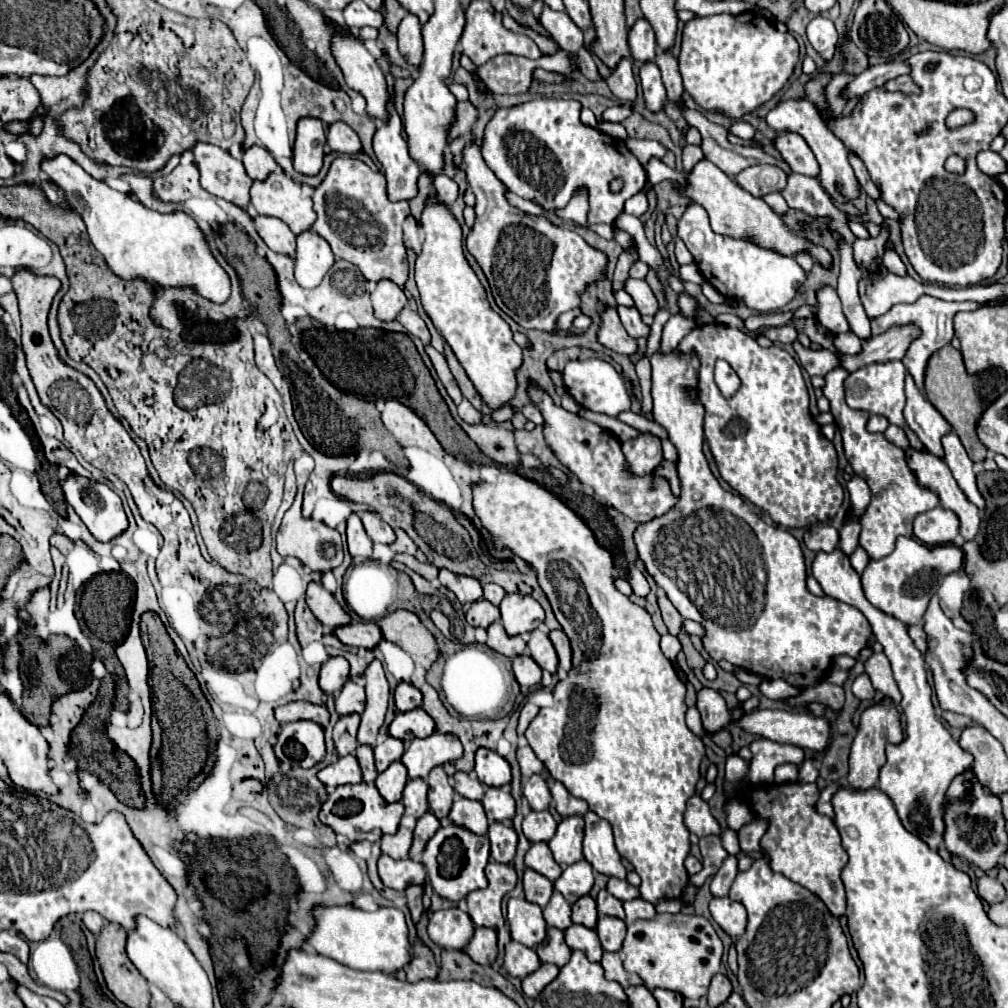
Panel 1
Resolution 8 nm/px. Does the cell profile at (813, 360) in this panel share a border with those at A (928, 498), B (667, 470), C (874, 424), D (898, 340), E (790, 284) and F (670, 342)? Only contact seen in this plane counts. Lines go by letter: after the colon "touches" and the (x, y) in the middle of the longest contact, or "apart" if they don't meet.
A: touches (832, 369)
B: apart
C: apart
D: touches (841, 358)
E: apart
F: apart

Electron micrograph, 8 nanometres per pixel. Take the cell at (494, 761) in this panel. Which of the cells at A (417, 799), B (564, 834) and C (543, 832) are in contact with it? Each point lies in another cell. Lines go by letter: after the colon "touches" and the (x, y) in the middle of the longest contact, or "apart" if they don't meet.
A: apart
B: apart
C: apart

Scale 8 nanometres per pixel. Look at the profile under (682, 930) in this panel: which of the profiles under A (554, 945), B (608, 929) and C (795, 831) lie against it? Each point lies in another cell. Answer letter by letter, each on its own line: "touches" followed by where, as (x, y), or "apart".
A: apart
B: touches (623, 938)
C: apart

